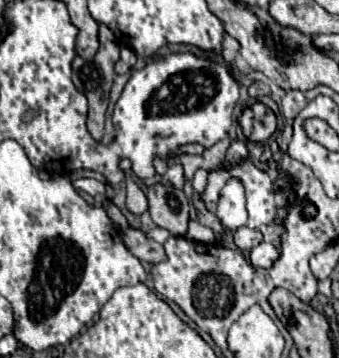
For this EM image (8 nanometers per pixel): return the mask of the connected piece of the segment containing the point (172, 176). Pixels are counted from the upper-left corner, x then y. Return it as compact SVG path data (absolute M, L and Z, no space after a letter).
M180 164L170 166L168 172L164 174L164 180L172 182L174 188L182 188L182 186L184 186L184 172L182 172L182 166L180 166Z

